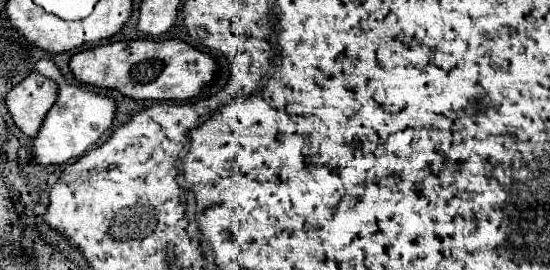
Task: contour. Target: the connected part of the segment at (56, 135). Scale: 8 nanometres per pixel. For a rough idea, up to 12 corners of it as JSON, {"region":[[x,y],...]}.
{"region":[[49,58],[59,92],[33,140],[33,162],[65,164],[109,130],[113,98],[71,86]]}

